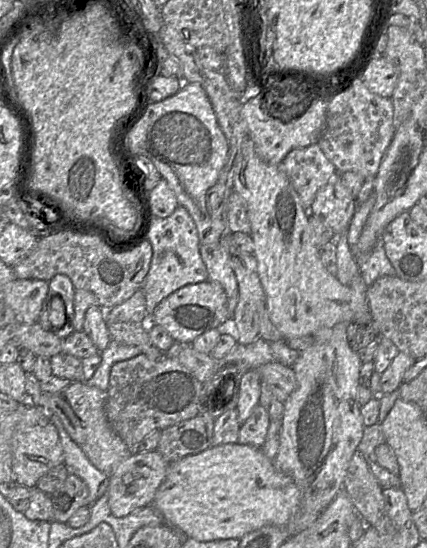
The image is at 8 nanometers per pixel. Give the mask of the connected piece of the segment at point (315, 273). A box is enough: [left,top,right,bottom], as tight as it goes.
[231,137,373,340]

